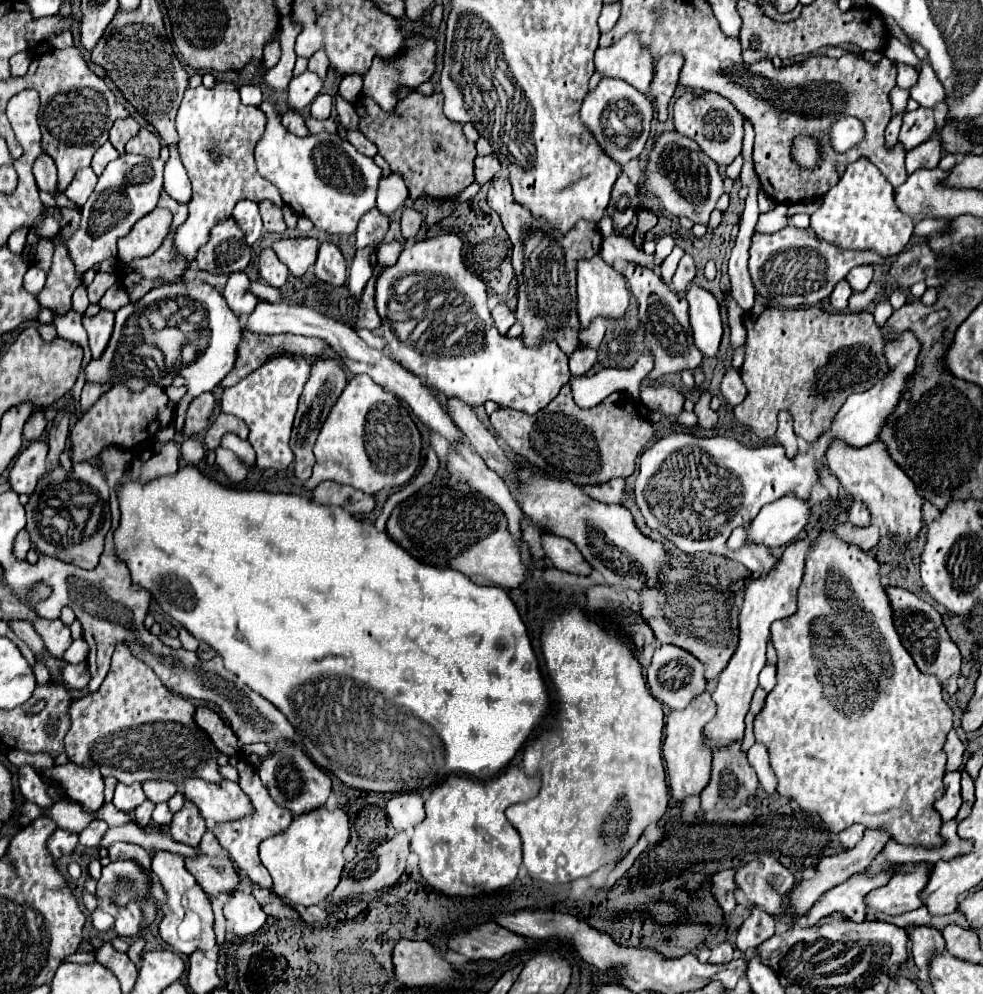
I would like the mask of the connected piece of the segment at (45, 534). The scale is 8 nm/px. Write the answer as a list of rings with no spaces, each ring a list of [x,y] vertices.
[[[72,462],[74,472],[66,474],[62,466],[48,472],[38,488],[30,494],[30,502],[26,504],[26,518],[28,518],[28,532],[32,544],[38,548],[38,552],[48,554],[52,558],[60,558],[64,562],[76,564],[80,568],[94,568],[100,560],[100,554],[104,550],[104,536],[110,530],[110,486],[102,474],[102,470],[90,462]]]

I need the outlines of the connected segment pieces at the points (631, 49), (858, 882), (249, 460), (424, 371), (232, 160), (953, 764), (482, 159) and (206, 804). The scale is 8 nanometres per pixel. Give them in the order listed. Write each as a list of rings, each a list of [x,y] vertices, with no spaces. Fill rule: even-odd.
[[[634,34],[624,36],[610,48],[598,48],[594,56],[596,72],[602,78],[620,78],[640,92],[648,92],[652,82],[652,56],[640,46]]]
[[[856,874],[852,878],[848,878],[846,882],[838,884],[836,888],[828,890],[810,910],[808,910],[808,918],[806,924],[814,926],[820,918],[832,914],[832,912],[842,912],[846,914],[850,920],[854,922],[862,922],[866,918],[866,906],[864,906],[864,896],[874,890],[880,888],[888,882],[888,874],[876,874],[872,878],[864,876],[864,874]]]
[[[224,434],[220,446],[232,450],[232,452],[234,452],[234,454],[236,454],[236,456],[246,464],[246,466],[250,466],[250,468],[254,466],[256,454],[254,454],[252,444],[250,444],[248,440],[240,440],[240,438],[236,438],[236,434]]]
[[[440,232],[438,236],[430,236],[430,238],[426,238],[426,240],[418,240],[418,242],[410,244],[410,246],[404,246],[402,252],[400,252],[398,262],[392,264],[392,266],[384,266],[384,268],[380,270],[380,274],[378,274],[378,278],[376,278],[376,310],[378,310],[378,316],[382,318],[382,336],[384,336],[384,340],[386,340],[386,346],[388,346],[388,350],[390,350],[392,358],[394,358],[402,368],[406,368],[406,370],[414,372],[416,376],[424,378],[426,386],[434,388],[436,392],[444,394],[446,398],[460,398],[462,402],[466,402],[466,404],[470,404],[470,406],[474,406],[474,404],[484,404],[486,400],[494,400],[494,402],[500,404],[500,406],[516,408],[516,410],[524,410],[524,412],[528,412],[528,414],[536,414],[536,412],[542,410],[548,402],[552,402],[552,400],[558,396],[560,388],[570,380],[568,356],[560,350],[560,346],[558,346],[556,342],[546,342],[546,344],[542,344],[542,346],[526,348],[526,346],[522,344],[520,338],[504,338],[504,336],[496,336],[498,330],[496,330],[494,320],[492,320],[492,316],[490,316],[490,310],[488,310],[488,306],[486,306],[486,298],[488,298],[486,284],[482,282],[482,278],[480,278],[478,274],[472,274],[472,272],[466,268],[462,248],[464,248],[464,242],[462,242],[460,234],[456,234],[456,232]],[[406,274],[412,274],[412,276],[414,276],[414,280],[412,280],[412,288],[408,288],[408,292],[402,294],[402,296],[400,296],[400,294],[394,294],[394,286],[396,286],[396,282],[402,280]],[[422,340],[428,342],[428,348],[412,348],[412,346],[420,344]]]
[[[220,84],[216,88],[186,88],[176,116],[176,130],[180,138],[178,146],[182,164],[192,182],[192,200],[188,218],[174,230],[172,242],[174,258],[182,256],[186,266],[192,266],[200,246],[208,242],[212,226],[224,222],[232,214],[236,202],[244,198],[254,202],[272,200],[284,208],[280,192],[272,186],[272,182],[258,174],[254,162],[254,148],[264,134],[264,126],[264,112],[256,106],[244,106],[234,84]]]
[[[954,730],[948,732],[944,751],[947,754],[946,772],[956,771],[960,768],[962,756],[964,756],[964,744],[962,744],[962,740],[958,738],[958,734]]]
[[[494,154],[490,156],[476,156],[476,182],[484,186],[494,178],[494,174],[500,170],[500,162]]]
[[[188,778],[184,780],[182,792],[198,806],[200,814],[206,820],[212,820],[216,824],[234,822],[252,814],[252,802],[244,790],[240,790],[238,782],[222,780],[218,784],[212,784],[200,778]]]

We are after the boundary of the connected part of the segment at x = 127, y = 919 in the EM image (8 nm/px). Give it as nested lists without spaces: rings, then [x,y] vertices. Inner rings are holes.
[[[130,902],[126,908],[118,908],[118,916],[116,916],[116,924],[114,930],[118,932],[118,936],[130,936],[130,938],[138,938],[142,936],[142,922],[144,922],[144,914],[138,906],[138,902]]]

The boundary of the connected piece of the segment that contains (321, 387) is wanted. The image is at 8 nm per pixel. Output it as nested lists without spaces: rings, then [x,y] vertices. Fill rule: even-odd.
[[[318,358],[314,362],[312,372],[310,372],[310,380],[304,386],[304,394],[300,398],[300,404],[298,404],[294,430],[292,430],[292,440],[290,440],[290,446],[292,446],[292,452],[294,452],[294,474],[296,474],[296,478],[306,480],[306,478],[312,476],[312,466],[314,466],[312,448],[316,444],[316,438],[318,438],[318,434],[322,430],[322,424],[324,424],[330,408],[334,406],[334,402],[342,394],[344,386],[346,386],[346,374],[344,374],[342,366],[336,360]]]

